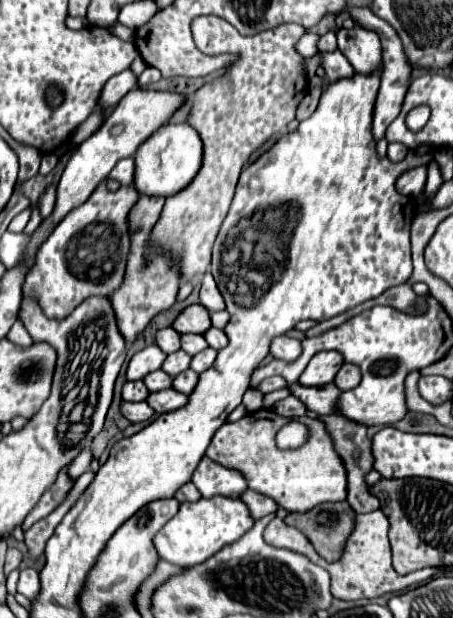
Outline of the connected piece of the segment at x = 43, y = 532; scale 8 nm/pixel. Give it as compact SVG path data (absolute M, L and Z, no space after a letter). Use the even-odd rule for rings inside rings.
M86 471L76 483L74 487L68 491L66 499L44 519L40 519L38 523L34 523L26 533L24 533L24 543L28 545L30 555L36 559L40 553L44 553L44 545L50 539L50 535L54 533L56 525L62 521L62 517L68 513L68 509L76 503L76 499L82 495L82 491L88 487L88 483L94 479L92 471Z

